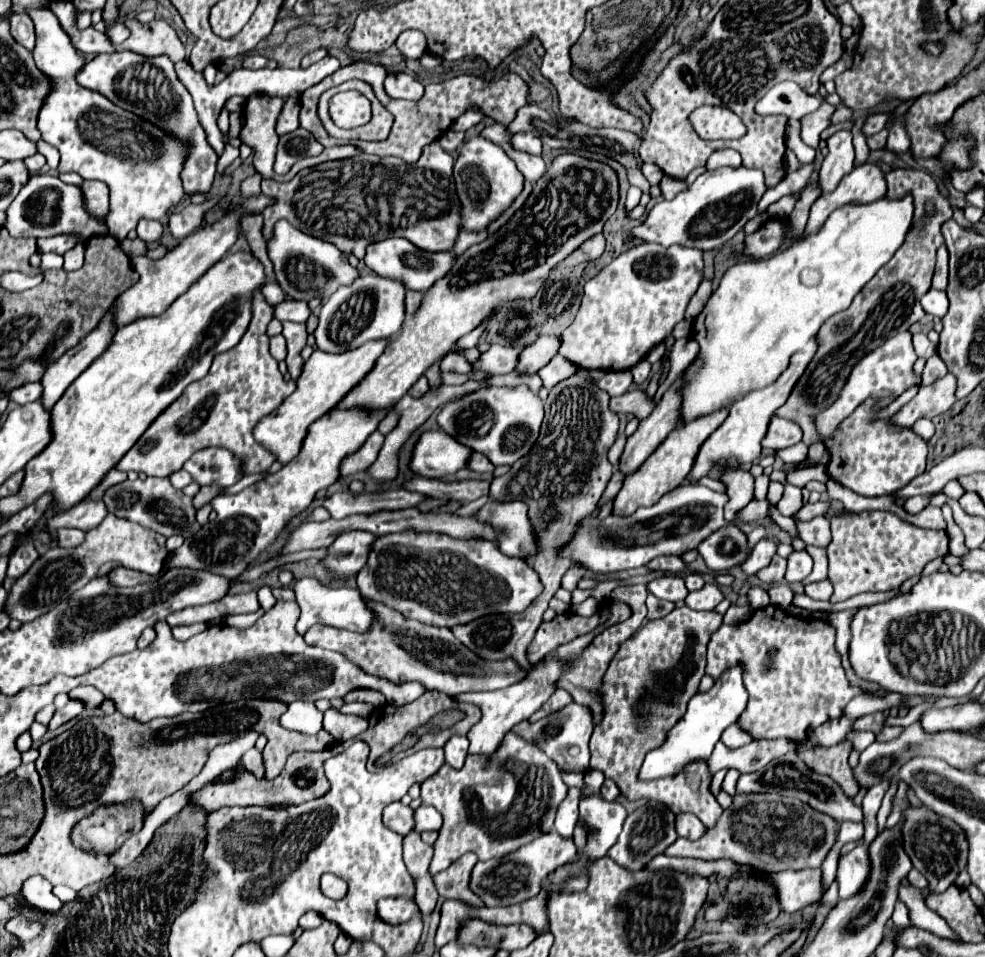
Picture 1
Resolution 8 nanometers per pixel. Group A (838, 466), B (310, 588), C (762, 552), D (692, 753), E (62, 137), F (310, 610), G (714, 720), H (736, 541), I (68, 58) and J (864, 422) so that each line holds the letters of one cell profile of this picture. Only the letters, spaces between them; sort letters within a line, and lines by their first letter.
A J
B F
C
D G
E I
H

